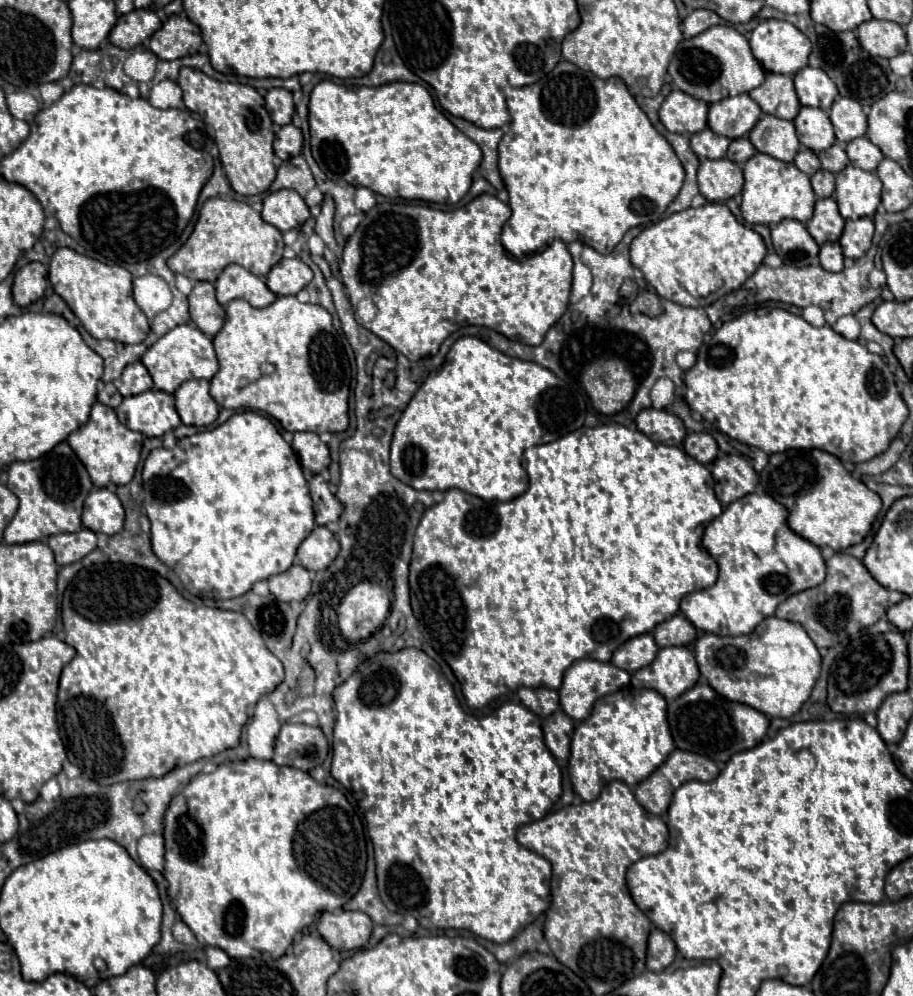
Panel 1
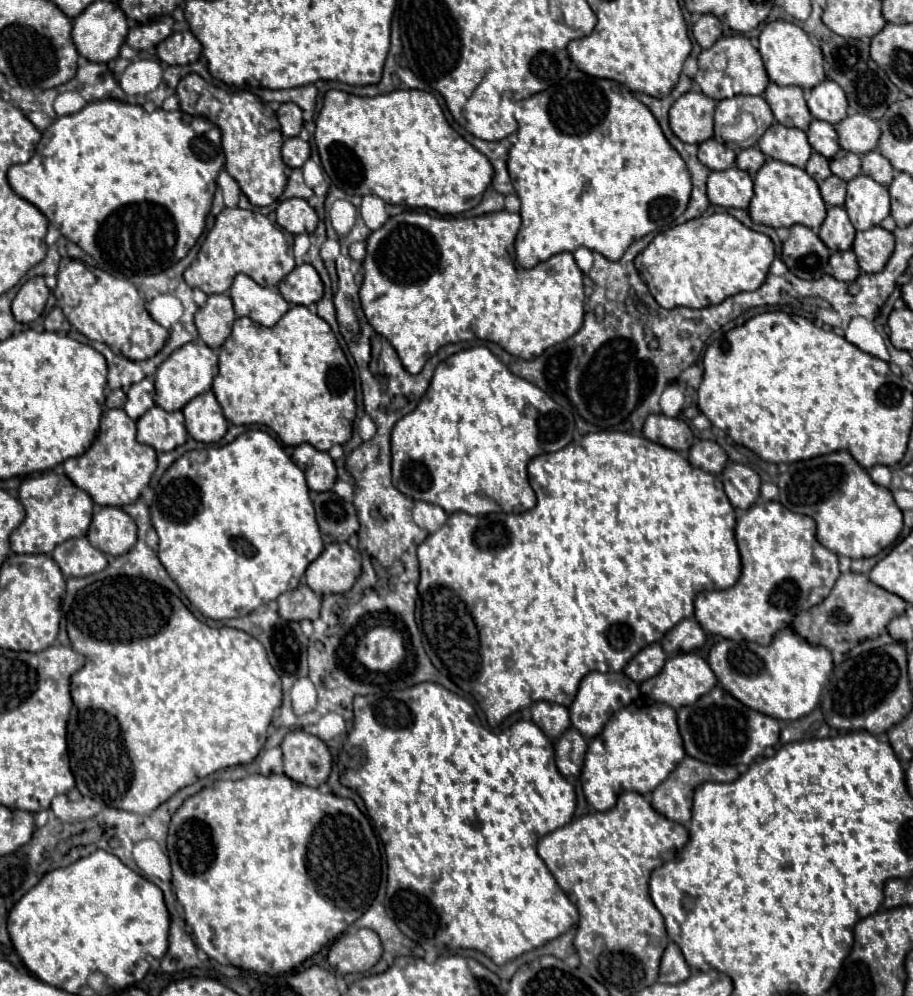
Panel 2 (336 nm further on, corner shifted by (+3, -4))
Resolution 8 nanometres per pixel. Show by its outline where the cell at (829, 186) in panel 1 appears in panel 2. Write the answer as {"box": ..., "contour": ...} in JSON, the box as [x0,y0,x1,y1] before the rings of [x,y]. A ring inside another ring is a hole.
{"box":[820,176,846,206],"contour":[[[830,176],[820,184],[822,198],[828,206],[844,206],[846,200],[846,182],[838,176]]]}

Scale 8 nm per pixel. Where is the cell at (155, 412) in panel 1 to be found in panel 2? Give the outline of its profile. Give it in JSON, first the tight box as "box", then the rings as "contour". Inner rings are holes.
{"box":[138,406,188,452],"contour":[[[160,406],[150,408],[138,422],[138,442],[148,444],[156,452],[170,452],[188,438],[182,412],[166,412]]]}

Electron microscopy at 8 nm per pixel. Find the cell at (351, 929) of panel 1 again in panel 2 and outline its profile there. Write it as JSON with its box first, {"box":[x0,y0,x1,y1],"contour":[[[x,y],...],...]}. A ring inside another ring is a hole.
{"box":[328,928,382,974],"contour":[[[360,928],[358,932],[342,934],[328,954],[330,966],[340,974],[364,974],[374,968],[382,956],[382,942],[376,932]]]}

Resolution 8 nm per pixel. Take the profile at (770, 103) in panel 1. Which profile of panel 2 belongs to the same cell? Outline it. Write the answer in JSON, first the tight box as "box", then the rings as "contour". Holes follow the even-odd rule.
{"box":[764,82,812,130],"contour":[[[774,82],[768,84],[764,92],[766,102],[772,108],[774,118],[784,126],[794,126],[806,130],[812,122],[812,114],[806,106],[804,92],[798,86],[778,86]]]}

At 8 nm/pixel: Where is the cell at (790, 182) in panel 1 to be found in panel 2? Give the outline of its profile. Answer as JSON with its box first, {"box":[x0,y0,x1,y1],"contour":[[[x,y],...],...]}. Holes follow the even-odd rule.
{"box":[748,158,826,230],"contour":[[[770,158],[754,176],[754,198],[750,202],[748,212],[756,224],[764,224],[772,228],[780,228],[780,226],[790,228],[794,224],[802,224],[812,230],[818,230],[826,218],[826,204],[820,196],[816,180],[808,176],[806,170]]]}

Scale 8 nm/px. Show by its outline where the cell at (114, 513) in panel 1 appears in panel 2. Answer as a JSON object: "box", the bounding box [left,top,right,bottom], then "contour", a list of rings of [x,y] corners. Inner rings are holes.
{"box":[88,506,136,556],"contour":[[[104,506],[94,514],[88,540],[104,554],[122,556],[136,544],[136,522],[116,506]]]}

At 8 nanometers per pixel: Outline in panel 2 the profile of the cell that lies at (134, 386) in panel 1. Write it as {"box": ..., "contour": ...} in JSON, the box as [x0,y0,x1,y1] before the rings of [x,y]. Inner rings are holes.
{"box":[124,376,154,420],"contour":[[[146,376],[142,382],[130,386],[124,410],[132,420],[138,420],[152,406],[154,406],[154,376]]]}

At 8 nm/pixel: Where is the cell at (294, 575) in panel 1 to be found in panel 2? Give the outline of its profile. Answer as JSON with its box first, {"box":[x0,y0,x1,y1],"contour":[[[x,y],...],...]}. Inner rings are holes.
{"box":[278,584,320,620],"contour":[[[300,584],[298,588],[284,592],[278,598],[278,614],[284,620],[316,620],[320,616],[320,596],[314,594],[306,584]]]}

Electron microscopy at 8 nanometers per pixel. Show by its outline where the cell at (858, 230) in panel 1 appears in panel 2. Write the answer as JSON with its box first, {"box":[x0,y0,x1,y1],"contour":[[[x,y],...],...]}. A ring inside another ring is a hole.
{"box":[852,226,894,272],"contour":[[[882,226],[856,232],[852,250],[864,272],[880,272],[894,252],[894,234]]]}

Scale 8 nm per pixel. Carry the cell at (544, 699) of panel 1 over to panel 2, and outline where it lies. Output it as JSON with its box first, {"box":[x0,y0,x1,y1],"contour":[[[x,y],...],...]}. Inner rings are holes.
{"box":[530,702,570,738],"contour":[[[534,702],[530,706],[532,720],[538,724],[542,732],[546,732],[548,738],[558,738],[566,728],[570,728],[570,718],[568,718],[568,708],[552,702]]]}

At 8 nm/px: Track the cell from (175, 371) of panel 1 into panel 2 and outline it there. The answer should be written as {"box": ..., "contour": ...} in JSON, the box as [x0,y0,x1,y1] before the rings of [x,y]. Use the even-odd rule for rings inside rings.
{"box":[156,342,218,412],"contour":[[[190,342],[172,352],[172,356],[156,372],[156,404],[168,412],[182,410],[192,398],[206,394],[218,374],[218,354],[205,343]]]}

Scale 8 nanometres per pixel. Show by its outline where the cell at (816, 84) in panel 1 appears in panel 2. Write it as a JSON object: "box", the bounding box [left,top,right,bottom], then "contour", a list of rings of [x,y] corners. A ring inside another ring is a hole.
{"box":[806,80,848,124],"contour":[[[824,80],[816,88],[812,88],[806,94],[806,102],[816,120],[838,124],[840,120],[844,120],[848,116],[846,114],[846,110],[848,110],[846,94],[832,80]]]}

